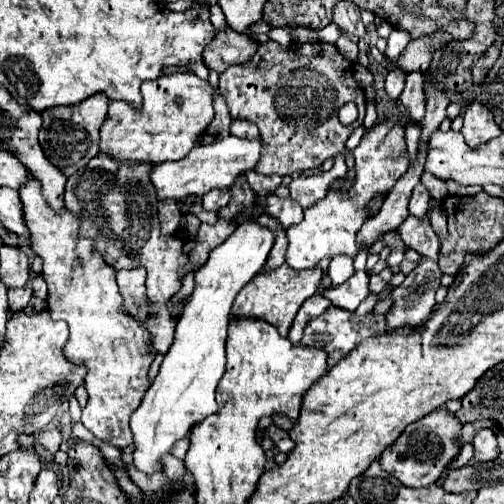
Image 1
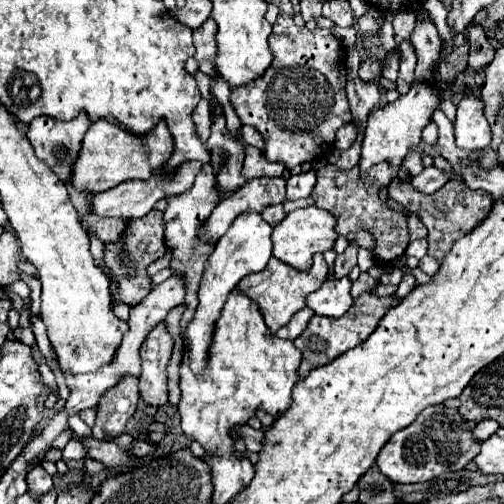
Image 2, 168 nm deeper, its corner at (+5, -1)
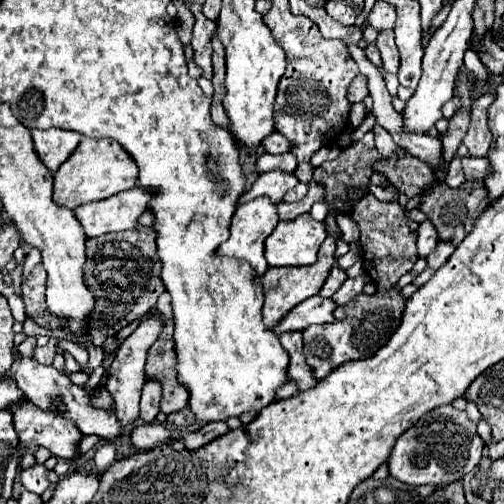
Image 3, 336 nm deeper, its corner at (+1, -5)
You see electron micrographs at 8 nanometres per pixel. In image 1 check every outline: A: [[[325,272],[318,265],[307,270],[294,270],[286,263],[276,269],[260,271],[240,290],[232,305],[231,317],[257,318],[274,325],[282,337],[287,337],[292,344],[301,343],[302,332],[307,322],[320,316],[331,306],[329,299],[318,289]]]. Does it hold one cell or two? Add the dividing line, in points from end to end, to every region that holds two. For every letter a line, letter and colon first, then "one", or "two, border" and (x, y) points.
A: two, border (318, 291), (309, 296), (299, 306), (287, 337)

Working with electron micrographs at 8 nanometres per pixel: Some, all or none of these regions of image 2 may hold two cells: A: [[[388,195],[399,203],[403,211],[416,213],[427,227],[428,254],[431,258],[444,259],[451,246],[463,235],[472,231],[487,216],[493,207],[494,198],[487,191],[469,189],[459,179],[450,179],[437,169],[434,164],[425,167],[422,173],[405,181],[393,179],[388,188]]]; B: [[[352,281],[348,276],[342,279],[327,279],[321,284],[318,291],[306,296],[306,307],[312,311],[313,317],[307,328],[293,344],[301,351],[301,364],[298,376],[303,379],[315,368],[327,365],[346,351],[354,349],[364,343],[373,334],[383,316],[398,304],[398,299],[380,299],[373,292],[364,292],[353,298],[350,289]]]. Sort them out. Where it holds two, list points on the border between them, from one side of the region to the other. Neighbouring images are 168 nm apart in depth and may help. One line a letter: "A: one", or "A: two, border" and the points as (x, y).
A: two, border (411, 177), (411, 183), (423, 193), (434, 192), (450, 179)
B: two, border (354, 298), (346, 312), (341, 316), (331, 317), (313, 314)

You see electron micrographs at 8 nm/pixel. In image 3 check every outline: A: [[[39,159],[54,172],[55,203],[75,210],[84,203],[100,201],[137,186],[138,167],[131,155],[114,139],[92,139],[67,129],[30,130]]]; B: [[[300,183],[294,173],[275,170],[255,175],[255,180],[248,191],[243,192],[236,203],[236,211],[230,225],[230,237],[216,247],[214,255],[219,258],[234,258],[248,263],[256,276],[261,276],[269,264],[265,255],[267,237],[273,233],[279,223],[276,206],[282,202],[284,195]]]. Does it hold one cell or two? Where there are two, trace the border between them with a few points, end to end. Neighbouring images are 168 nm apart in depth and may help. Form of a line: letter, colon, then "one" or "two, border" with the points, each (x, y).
A: two, border (84, 138), (69, 155), (55, 172)
B: two, border (236, 206), (259, 196), (266, 196), (275, 206)

